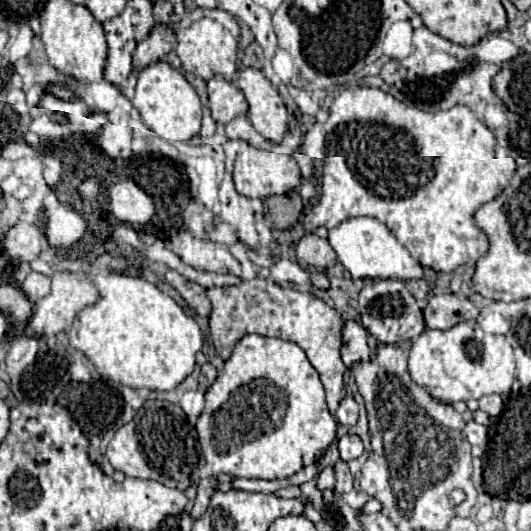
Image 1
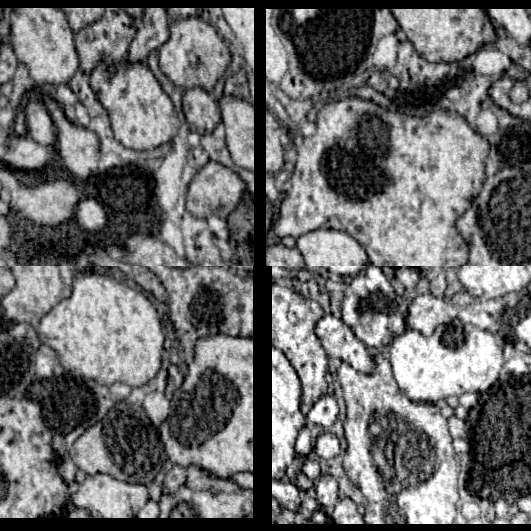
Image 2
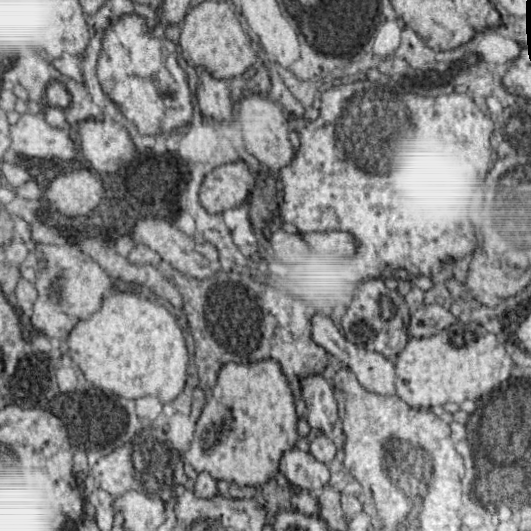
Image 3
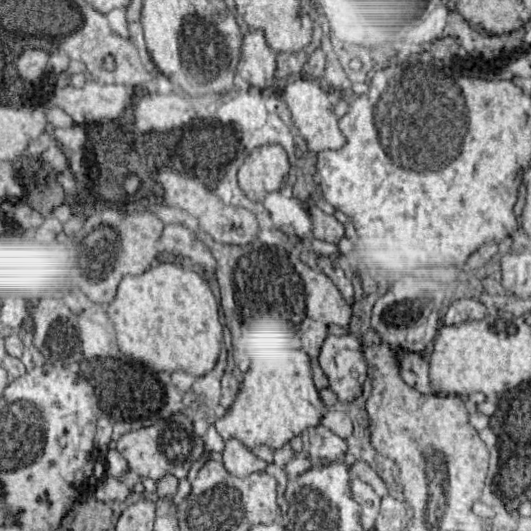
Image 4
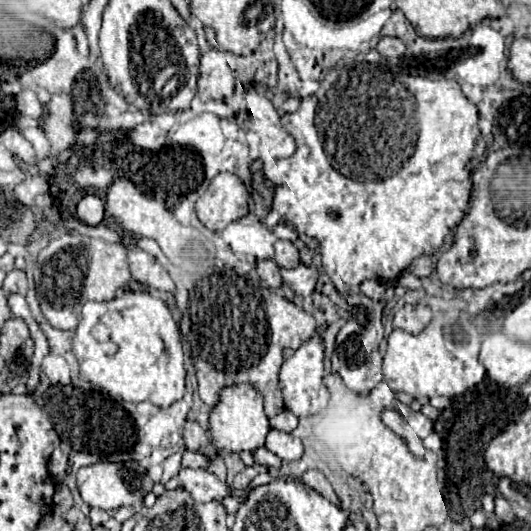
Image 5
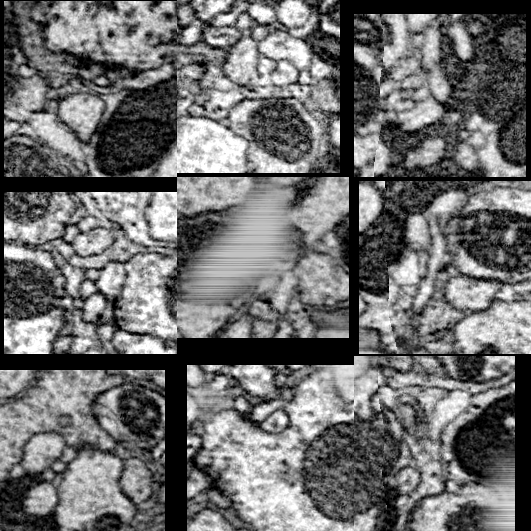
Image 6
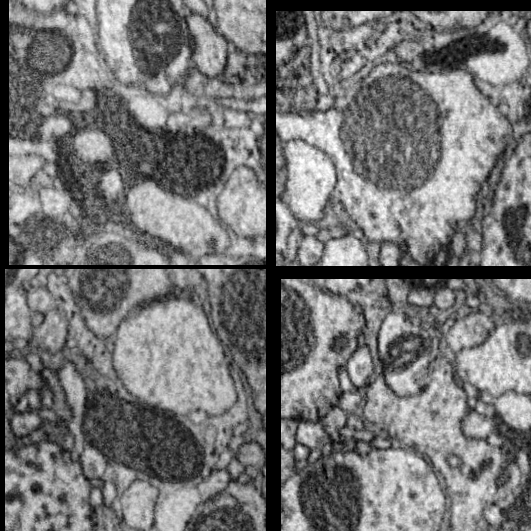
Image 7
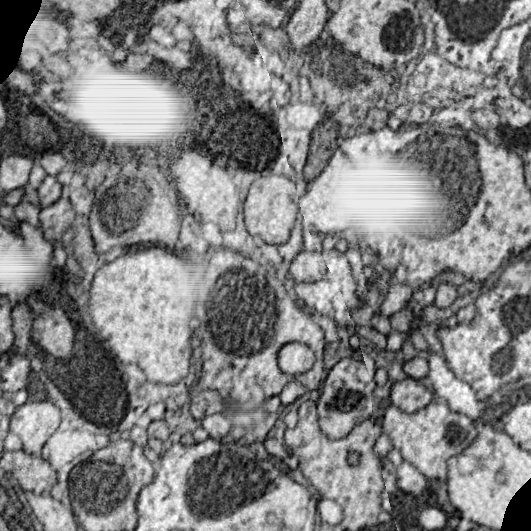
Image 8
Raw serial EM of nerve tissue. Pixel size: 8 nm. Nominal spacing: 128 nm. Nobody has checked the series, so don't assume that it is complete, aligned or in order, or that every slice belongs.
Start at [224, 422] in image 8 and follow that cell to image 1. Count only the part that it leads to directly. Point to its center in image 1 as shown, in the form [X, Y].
[351, 448]

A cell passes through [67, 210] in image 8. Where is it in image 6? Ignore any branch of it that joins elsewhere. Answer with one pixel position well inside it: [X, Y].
[239, 66]

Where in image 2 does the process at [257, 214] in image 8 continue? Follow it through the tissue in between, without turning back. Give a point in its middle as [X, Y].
[216, 191]

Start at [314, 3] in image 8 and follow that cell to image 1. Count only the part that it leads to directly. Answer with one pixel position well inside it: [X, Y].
[226, 100]

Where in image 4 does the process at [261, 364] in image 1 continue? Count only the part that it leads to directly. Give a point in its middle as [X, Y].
[278, 400]

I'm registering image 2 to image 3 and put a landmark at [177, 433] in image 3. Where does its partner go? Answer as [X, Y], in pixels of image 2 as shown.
[157, 421]

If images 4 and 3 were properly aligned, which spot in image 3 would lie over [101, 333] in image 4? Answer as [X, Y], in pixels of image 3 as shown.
[71, 369]

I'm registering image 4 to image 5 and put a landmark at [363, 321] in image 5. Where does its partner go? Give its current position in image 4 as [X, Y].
[417, 319]

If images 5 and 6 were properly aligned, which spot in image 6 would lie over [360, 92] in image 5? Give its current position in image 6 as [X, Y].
[370, 465]

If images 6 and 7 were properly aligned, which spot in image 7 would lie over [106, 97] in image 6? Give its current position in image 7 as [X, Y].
[123, 479]

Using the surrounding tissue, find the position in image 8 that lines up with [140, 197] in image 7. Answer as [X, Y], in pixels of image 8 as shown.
[183, 149]

